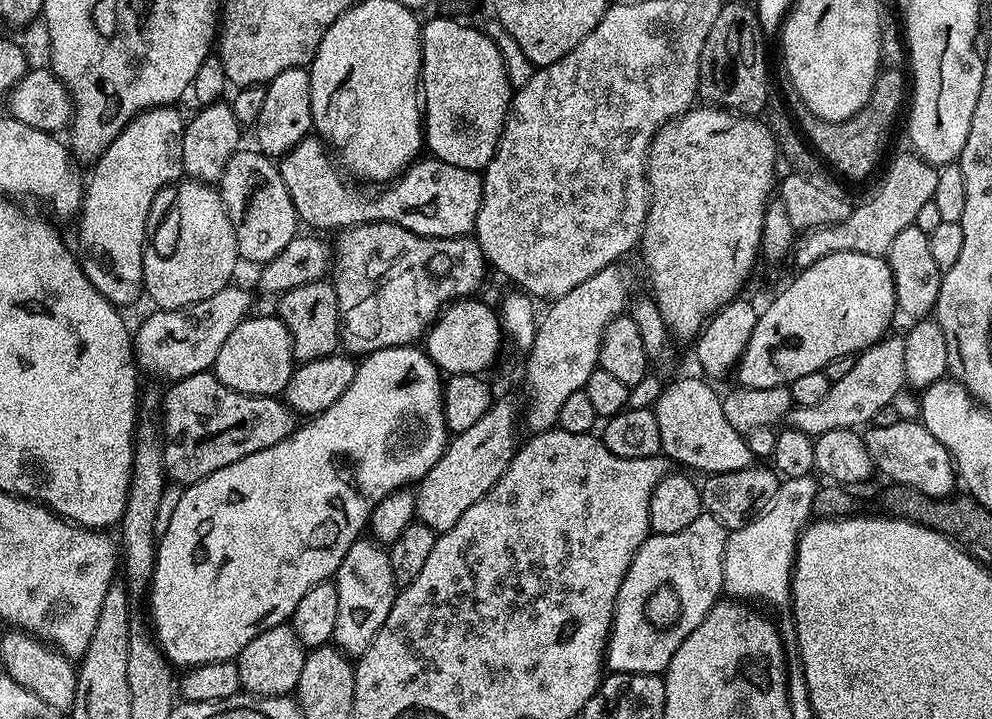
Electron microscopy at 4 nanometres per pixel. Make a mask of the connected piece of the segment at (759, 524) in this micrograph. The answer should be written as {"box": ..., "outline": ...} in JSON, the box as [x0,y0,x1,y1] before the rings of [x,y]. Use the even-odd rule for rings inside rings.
{"box":[723,476,818,604],"outline":[[[812,476],[802,478],[781,479],[778,486],[778,494],[766,506],[758,518],[746,522],[746,526],[734,528],[729,531],[728,545],[724,548],[724,587],[723,591],[732,598],[748,598],[753,596],[756,600],[761,600],[764,604],[784,604],[789,603],[792,594],[792,572],[796,562],[796,546],[800,541],[801,534],[808,527],[813,519],[814,494],[818,487]]]}

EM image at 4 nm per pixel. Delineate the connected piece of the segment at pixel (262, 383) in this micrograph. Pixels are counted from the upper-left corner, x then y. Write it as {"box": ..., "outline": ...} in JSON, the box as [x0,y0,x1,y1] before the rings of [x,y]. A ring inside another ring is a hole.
{"box":[214,314,294,397],"outline":[[[275,314],[269,316],[249,315],[247,320],[226,338],[214,365],[214,375],[228,388],[247,396],[279,397],[290,382],[294,357],[290,330]]]}

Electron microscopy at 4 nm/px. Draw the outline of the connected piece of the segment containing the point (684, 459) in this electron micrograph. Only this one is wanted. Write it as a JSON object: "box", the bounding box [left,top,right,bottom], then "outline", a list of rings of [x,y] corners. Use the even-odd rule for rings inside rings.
{"box":[654,376,754,474],"outline":[[[684,376],[669,388],[667,385],[656,399],[654,411],[663,455],[673,465],[681,464],[684,467],[681,469],[693,473],[715,474],[753,467],[754,457],[747,439],[734,430],[734,426],[726,422],[726,414],[722,414],[721,393],[716,393],[707,379],[696,376]]]}

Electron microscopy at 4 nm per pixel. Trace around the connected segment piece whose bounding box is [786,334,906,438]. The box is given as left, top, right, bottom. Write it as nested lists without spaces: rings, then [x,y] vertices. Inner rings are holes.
[[[890,334],[859,353],[853,369],[843,378],[829,383],[826,398],[821,398],[814,406],[793,407],[786,417],[787,427],[802,430],[802,434],[813,438],[827,434],[829,430],[856,430],[865,427],[883,406],[897,399],[898,392],[905,384],[904,340],[899,335]]]

